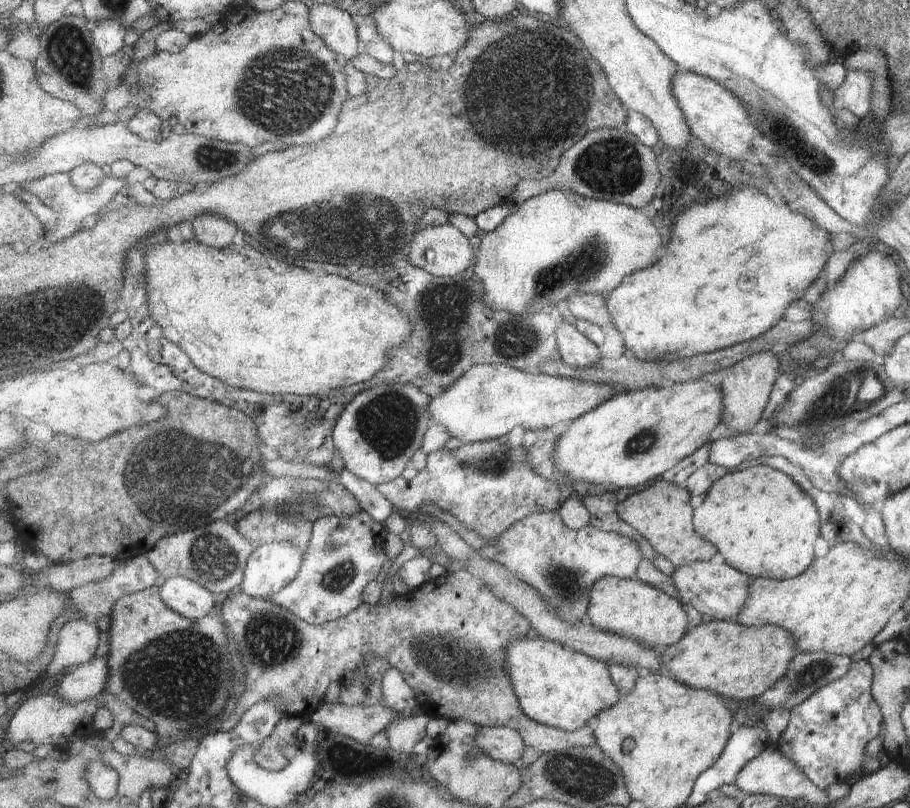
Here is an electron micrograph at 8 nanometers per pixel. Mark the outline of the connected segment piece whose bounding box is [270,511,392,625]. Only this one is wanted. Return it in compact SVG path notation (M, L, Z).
M365 511L356 515L320 518L315 523L311 546L307 551L307 558L299 578L292 582L291 586L271 597L270 601L294 612L312 625L324 625L347 618L365 604L364 594L367 587L380 578L384 568L392 560L385 548L389 534L385 525L377 523Z

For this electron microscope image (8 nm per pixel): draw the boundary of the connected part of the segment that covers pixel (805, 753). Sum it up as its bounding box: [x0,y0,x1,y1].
[774,660,884,789]

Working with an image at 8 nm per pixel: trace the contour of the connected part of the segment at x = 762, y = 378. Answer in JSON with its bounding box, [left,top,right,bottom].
[722,350,780,434]

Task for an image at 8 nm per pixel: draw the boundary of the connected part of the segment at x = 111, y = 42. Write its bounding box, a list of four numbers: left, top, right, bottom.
[93,19,126,58]

